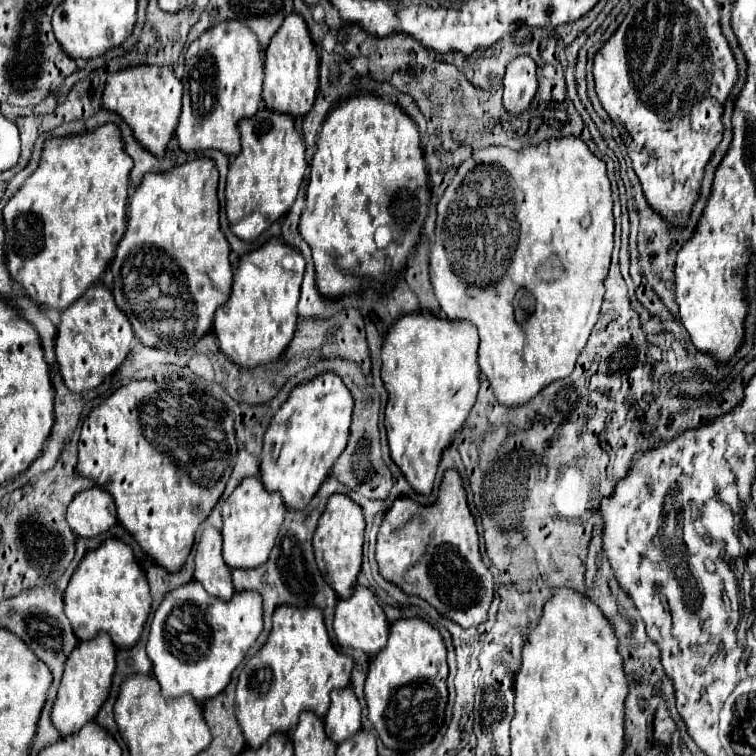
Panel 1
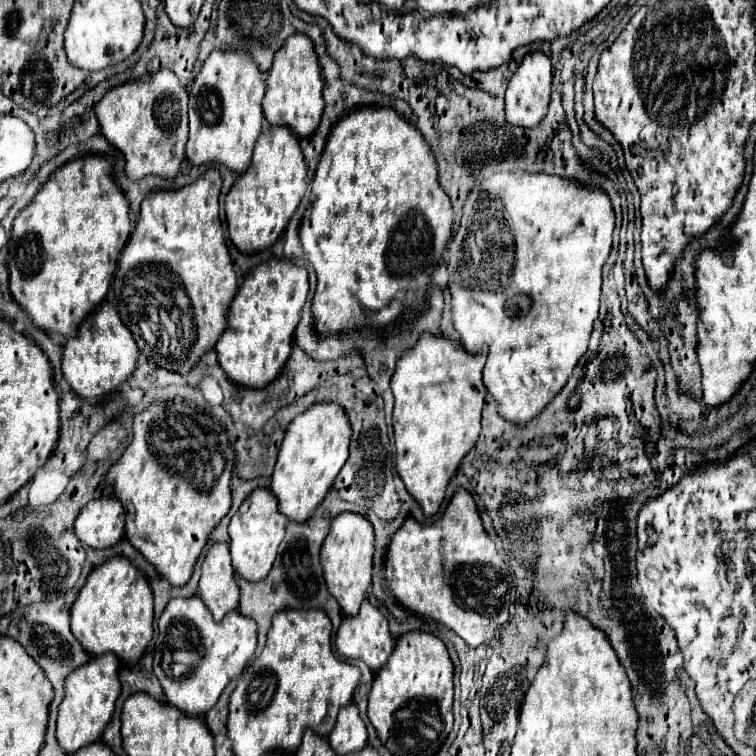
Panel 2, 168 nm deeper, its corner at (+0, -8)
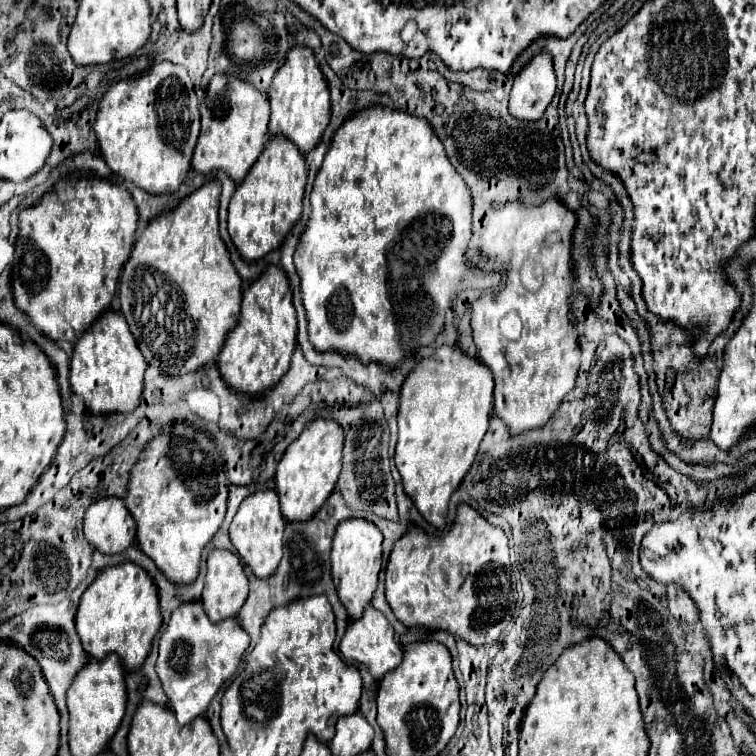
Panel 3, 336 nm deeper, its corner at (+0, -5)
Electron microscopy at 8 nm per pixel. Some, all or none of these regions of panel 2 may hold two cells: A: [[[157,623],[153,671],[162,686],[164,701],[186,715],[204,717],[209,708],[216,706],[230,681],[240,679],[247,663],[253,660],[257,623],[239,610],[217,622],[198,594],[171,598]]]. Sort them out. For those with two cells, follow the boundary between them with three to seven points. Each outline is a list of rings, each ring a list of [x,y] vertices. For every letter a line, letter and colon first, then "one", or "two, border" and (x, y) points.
A: one

